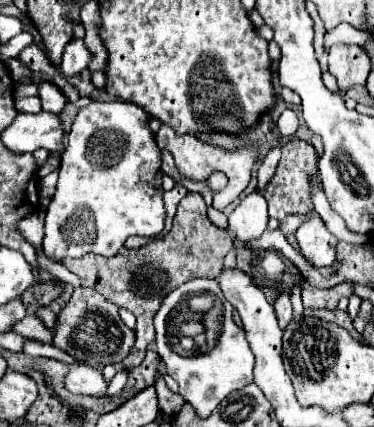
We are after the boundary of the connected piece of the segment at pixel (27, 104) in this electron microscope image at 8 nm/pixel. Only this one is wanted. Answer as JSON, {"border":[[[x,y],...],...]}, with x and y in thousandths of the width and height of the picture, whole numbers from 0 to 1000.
{"border":[[[83,227],[83,232],[45,232],[45,255],[61,265],[104,265],[110,260],[110,227]]]}

